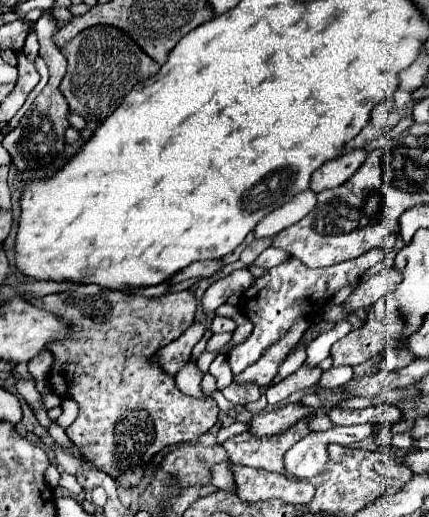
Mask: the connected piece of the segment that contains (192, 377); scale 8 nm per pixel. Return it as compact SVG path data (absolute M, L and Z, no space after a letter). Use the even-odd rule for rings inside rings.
M188 358L186 360L186 366L180 368L180 372L176 374L176 386L186 392L186 394L192 394L192 396L198 396L202 398L204 392L200 388L200 382L202 382L202 372L200 368L196 366L196 360L194 358Z

